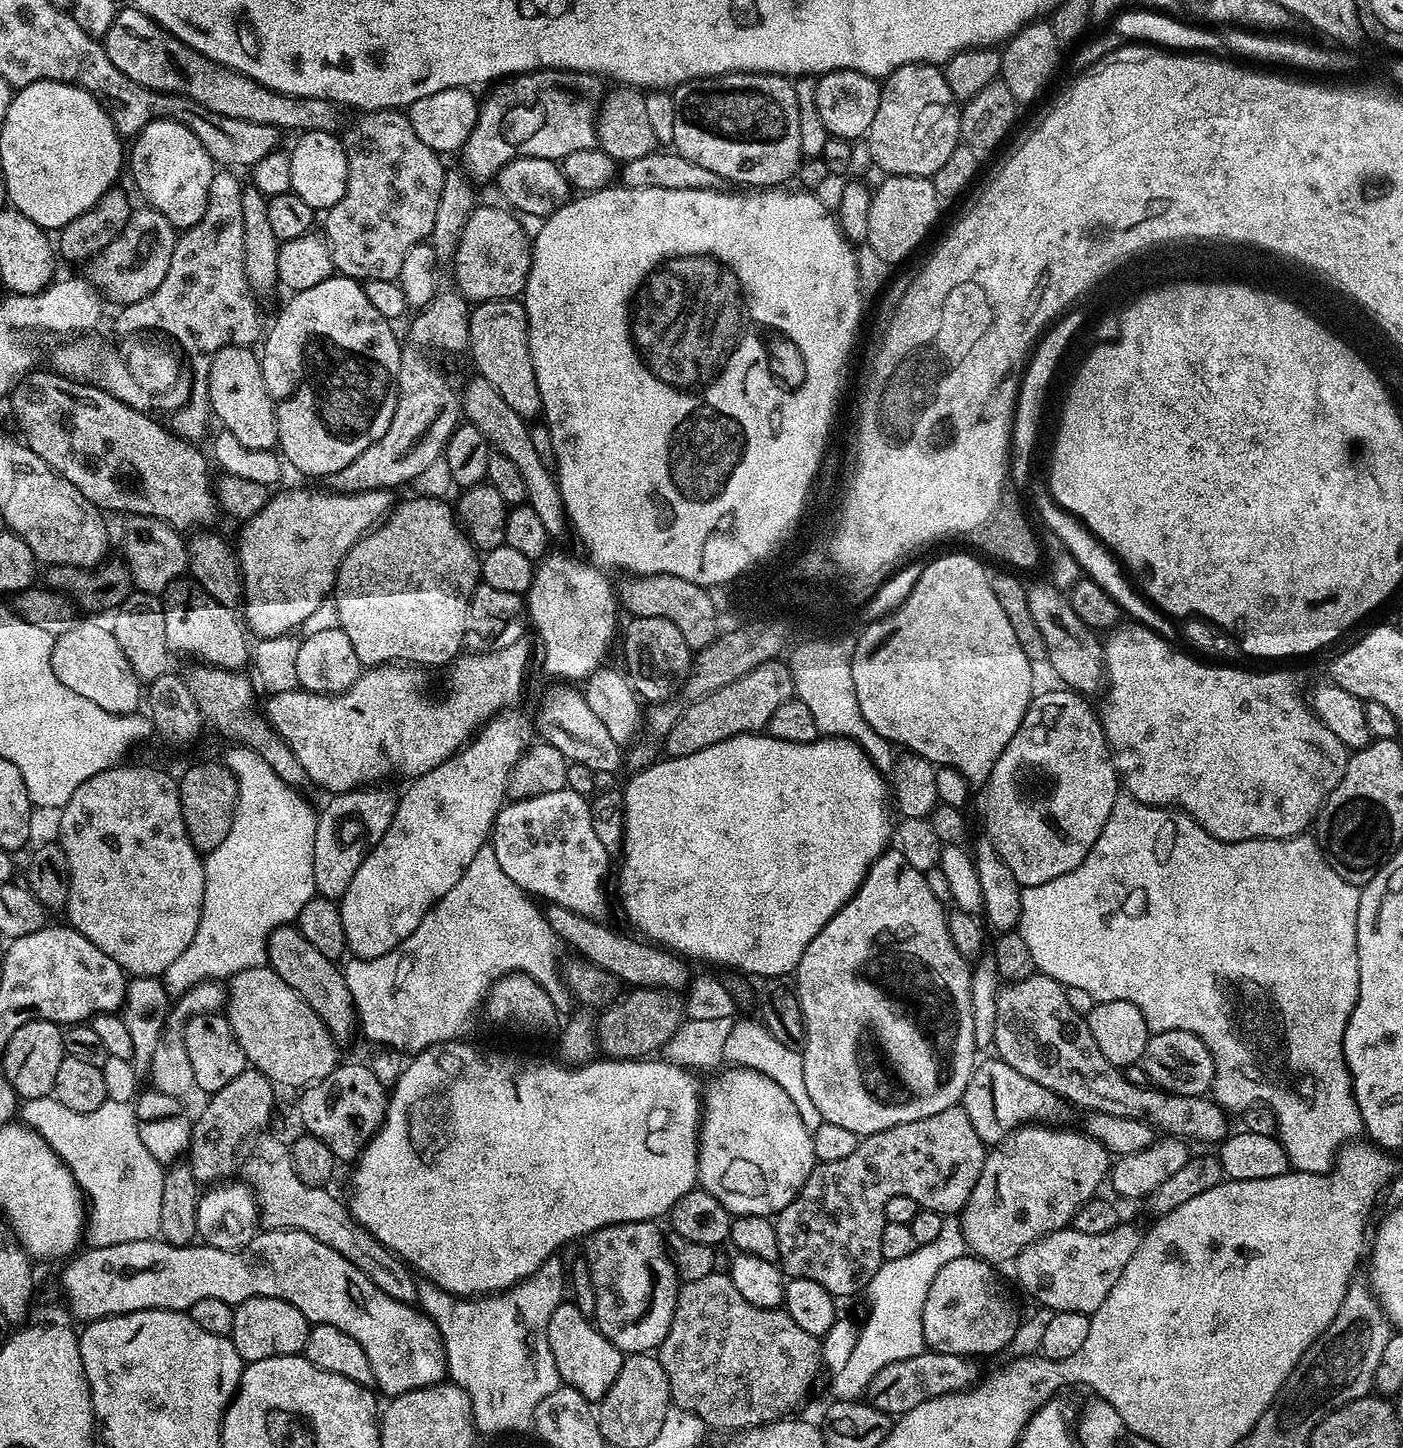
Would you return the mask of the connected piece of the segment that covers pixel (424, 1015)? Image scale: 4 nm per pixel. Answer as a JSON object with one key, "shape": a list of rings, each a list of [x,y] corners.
{"shape":[[[487,843],[480,847],[478,854],[474,854],[474,862],[470,862],[470,866],[466,866],[464,873],[458,878],[458,883],[428,911],[426,918],[422,918],[422,922],[418,922],[418,930],[414,930],[414,934],[410,934],[410,938],[406,938],[397,948],[390,950],[386,954],[382,954],[378,958],[370,958],[369,960],[359,958],[349,959],[349,964],[345,963],[342,971],[346,978],[346,986],[350,990],[352,1001],[356,1007],[359,1031],[361,1033],[364,1031],[365,1038],[373,1040],[376,1046],[395,1048],[403,1054],[415,1054],[423,1052],[425,1048],[429,1048],[435,1044],[445,1044],[448,1040],[463,1037],[465,1035],[463,1032],[467,1030],[468,1023],[475,1018],[476,1011],[479,1008],[481,1011],[482,1005],[487,1001],[488,994],[491,992],[493,986],[502,977],[510,976],[513,972],[524,972],[530,978],[537,980],[546,990],[546,994],[550,994],[550,998],[554,1002],[556,1009],[564,1010],[564,1007],[568,1003],[573,1003],[574,997],[566,983],[565,977],[562,975],[559,947],[561,948],[561,945],[558,943],[554,930],[547,924],[541,905],[517,884],[510,882],[510,878],[506,878],[502,866],[498,866],[498,857],[494,855],[491,843]]]}

